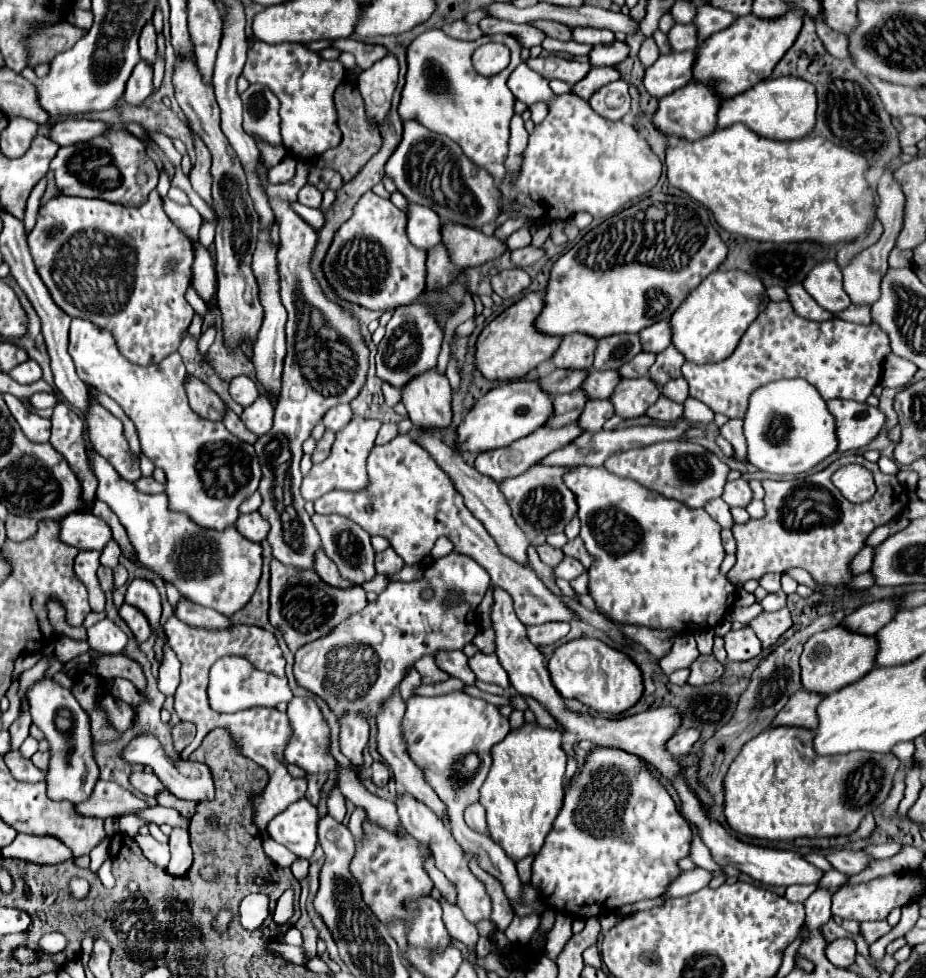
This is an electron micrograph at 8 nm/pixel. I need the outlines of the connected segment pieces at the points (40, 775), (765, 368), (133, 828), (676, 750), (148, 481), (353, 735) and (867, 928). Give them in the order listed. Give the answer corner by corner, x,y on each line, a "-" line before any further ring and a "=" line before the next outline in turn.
21,752
5,754
4,761
14,778
25,782
38,782
45,780
45,772
35,768
31,760
25,760
=
783,300
783,302
767,304
761,316
749,326
749,332
741,338
741,344
725,362
717,362
717,364
685,362
681,374
689,384
691,398
701,400
715,414
727,414
729,418
743,418
751,392
779,378
805,378
809,384
813,384
819,390
823,400
845,398
845,400
865,402
879,382
881,364
887,354
889,354
889,338
885,336
885,332
881,332
881,328
877,328
877,324
861,326
839,318
827,322
809,322
793,312
789,300
=
134,814
122,815
119,817
120,832
134,838
137,830
147,824
145,820
139,820
=
687,728
677,732
677,736
673,736
673,740
669,742
669,752
673,752
675,756
685,756
693,744
699,740
701,732
697,728
=
141,478
135,482
135,486
141,490
141,492
151,492
151,494
157,494
157,492
163,492
165,490
165,484
159,484
157,480
153,478
=
343,716
339,718
341,724
341,752
349,758
355,766
357,776
361,774
363,766
363,750
369,742
369,726
363,716
=
879,920
879,922
863,922
861,924
861,934
865,936
865,940
869,944
873,944
875,940
879,940
881,936
885,936
891,930
887,920

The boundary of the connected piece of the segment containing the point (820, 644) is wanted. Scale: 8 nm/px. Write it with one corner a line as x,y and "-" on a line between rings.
835,626
811,636
801,654
801,682
807,690
815,690
821,694
837,692
839,688
853,684
855,680
863,678
867,672
875,668
877,656
877,636
871,634
857,634
843,626

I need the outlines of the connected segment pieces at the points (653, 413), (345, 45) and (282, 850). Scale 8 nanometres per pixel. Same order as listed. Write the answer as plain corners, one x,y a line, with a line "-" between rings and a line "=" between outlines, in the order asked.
661,396
647,412
645,416
653,418
653,420
659,420
659,422
677,422
683,414
683,406
677,404
677,402
671,402
669,398
=
345,38
345,40
333,40
333,46
341,52
351,52
355,56
355,62
367,70
371,68
377,60
387,56
387,48
385,46
375,46
375,44
363,44
359,40
353,38
=
267,838
263,840
263,848
265,848
265,854
273,860
277,860
277,864
281,866
291,866
295,860
299,860
299,856
295,856
291,850
287,850
283,844

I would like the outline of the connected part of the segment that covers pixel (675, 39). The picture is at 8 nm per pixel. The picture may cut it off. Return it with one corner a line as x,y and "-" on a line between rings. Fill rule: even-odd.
675,24
667,32
667,40
669,40
671,52
695,50
697,48
697,28
693,28
693,24

